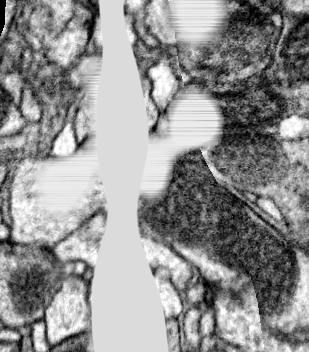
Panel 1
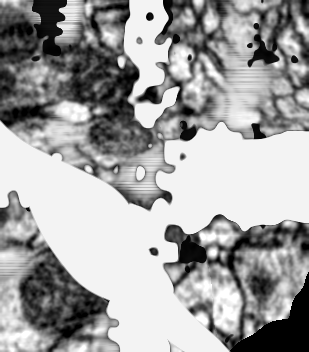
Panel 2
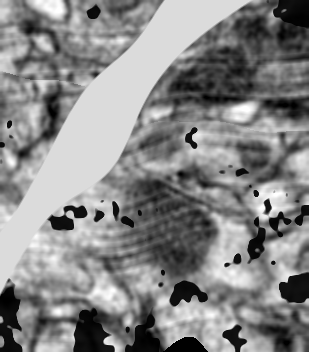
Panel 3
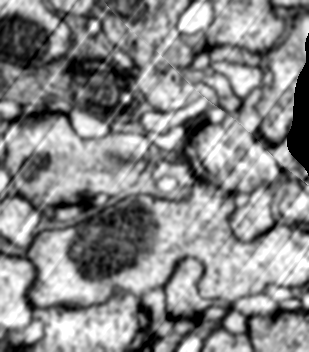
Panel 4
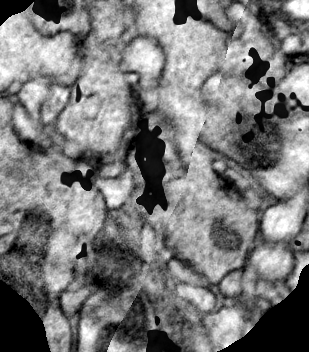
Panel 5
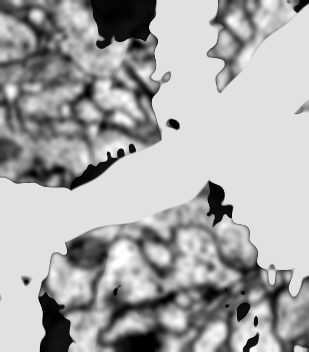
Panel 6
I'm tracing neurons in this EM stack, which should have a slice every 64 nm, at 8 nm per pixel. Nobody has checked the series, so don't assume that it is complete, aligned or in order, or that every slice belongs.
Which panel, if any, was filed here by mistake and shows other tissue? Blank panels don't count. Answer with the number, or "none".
none

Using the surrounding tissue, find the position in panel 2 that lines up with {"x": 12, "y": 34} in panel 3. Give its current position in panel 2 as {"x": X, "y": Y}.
{"x": 233, "y": 18}

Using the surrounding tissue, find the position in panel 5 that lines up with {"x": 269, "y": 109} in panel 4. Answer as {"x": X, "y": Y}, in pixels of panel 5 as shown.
{"x": 46, "y": 60}

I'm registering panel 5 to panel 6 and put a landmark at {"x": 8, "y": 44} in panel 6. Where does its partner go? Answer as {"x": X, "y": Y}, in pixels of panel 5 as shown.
{"x": 107, "y": 320}

